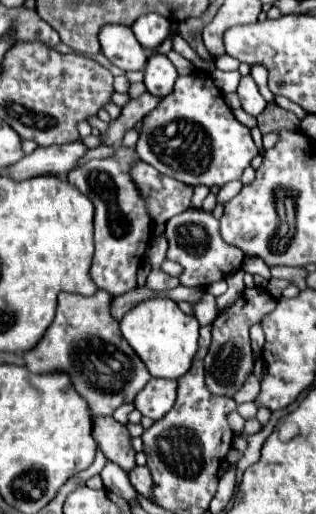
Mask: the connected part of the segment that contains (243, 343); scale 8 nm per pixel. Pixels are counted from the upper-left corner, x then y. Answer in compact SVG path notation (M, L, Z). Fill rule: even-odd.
M261 287L245 289L243 295L225 311L219 313L219 317L213 321L213 341L209 347L209 353L205 357L205 383L211 393L215 395L227 395L233 397L241 385L245 383L247 375L253 369L253 357L251 357L251 343L249 343L249 327L257 321L261 321L267 313L275 309L277 301Z

